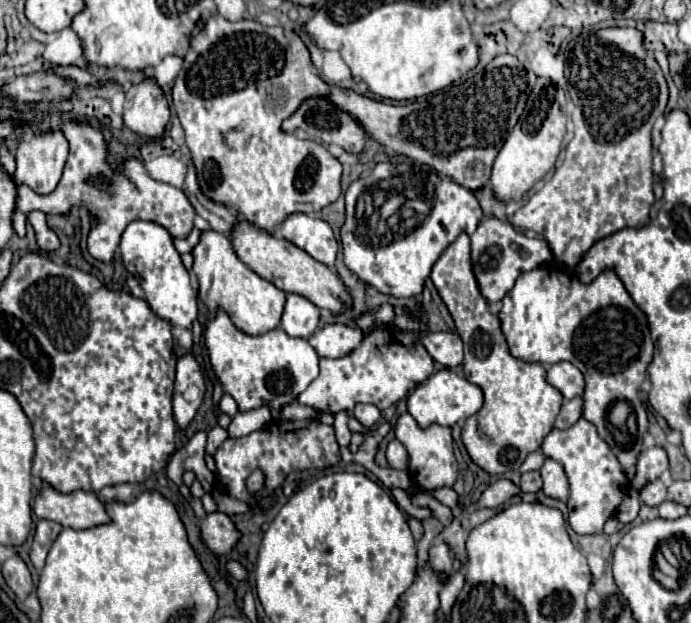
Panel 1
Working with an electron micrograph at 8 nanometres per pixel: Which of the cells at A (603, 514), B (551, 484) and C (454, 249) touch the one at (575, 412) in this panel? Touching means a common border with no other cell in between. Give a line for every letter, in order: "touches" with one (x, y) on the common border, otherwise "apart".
A: touches (568, 427)
B: apart
C: touches (558, 413)

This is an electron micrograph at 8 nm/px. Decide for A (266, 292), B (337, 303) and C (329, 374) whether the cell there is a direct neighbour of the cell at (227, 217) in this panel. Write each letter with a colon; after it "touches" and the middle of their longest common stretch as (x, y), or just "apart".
A: touches (220, 232)
B: touches (232, 226)
C: apart

